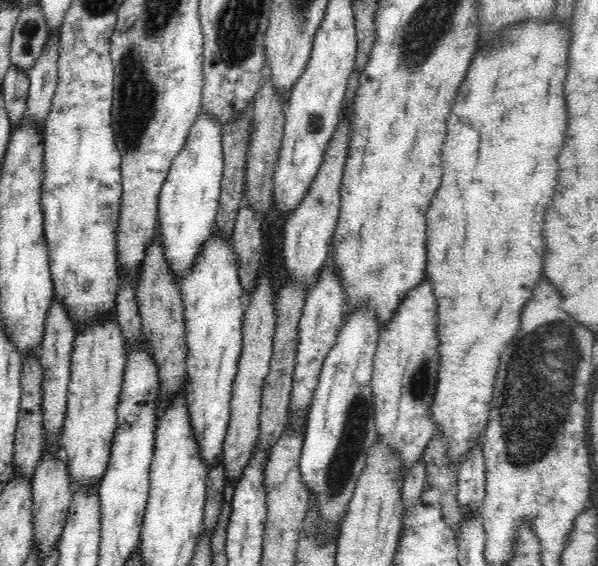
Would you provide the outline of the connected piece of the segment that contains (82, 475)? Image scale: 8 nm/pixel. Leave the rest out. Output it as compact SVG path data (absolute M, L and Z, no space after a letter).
M115 313L106 324L96 324L72 340L71 377L61 446L65 448L65 467L70 490L74 493L96 493L107 473L112 440L118 428L116 410L123 385L124 364L125 344Z

